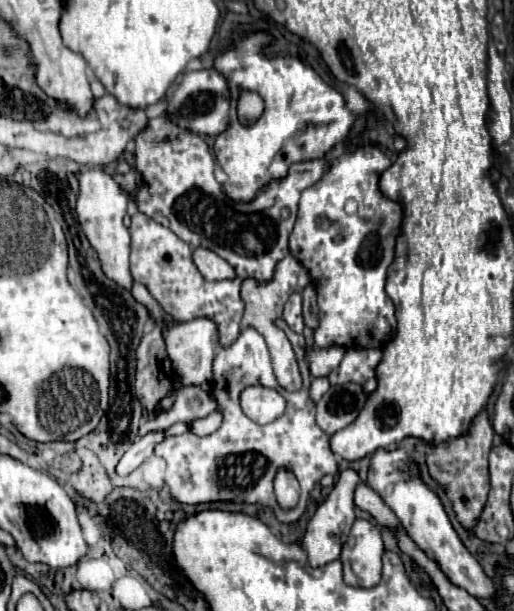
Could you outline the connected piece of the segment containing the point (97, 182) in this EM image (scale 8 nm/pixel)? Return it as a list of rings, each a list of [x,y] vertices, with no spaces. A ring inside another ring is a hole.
[[[92,168],[88,172],[82,172],[78,180],[80,180],[80,194],[76,204],[78,222],[84,234],[88,236],[92,248],[98,252],[102,272],[124,290],[130,290],[134,282],[130,276],[130,232],[122,222],[126,216],[128,198],[122,194],[120,184],[102,168]]]

